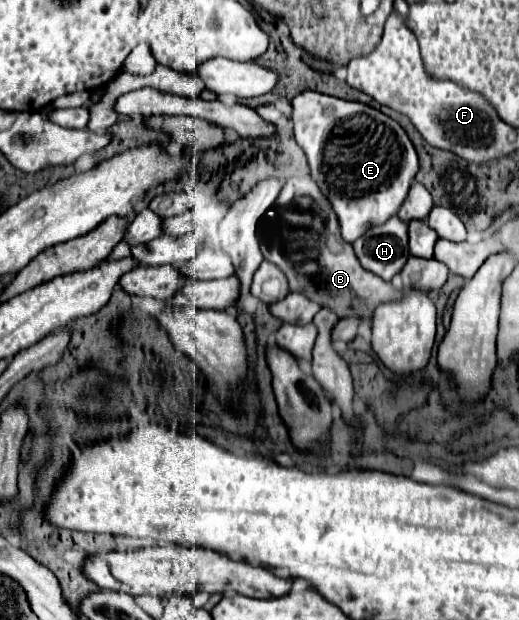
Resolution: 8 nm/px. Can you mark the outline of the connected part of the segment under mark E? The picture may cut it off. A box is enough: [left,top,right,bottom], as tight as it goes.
[290,91,418,243]

